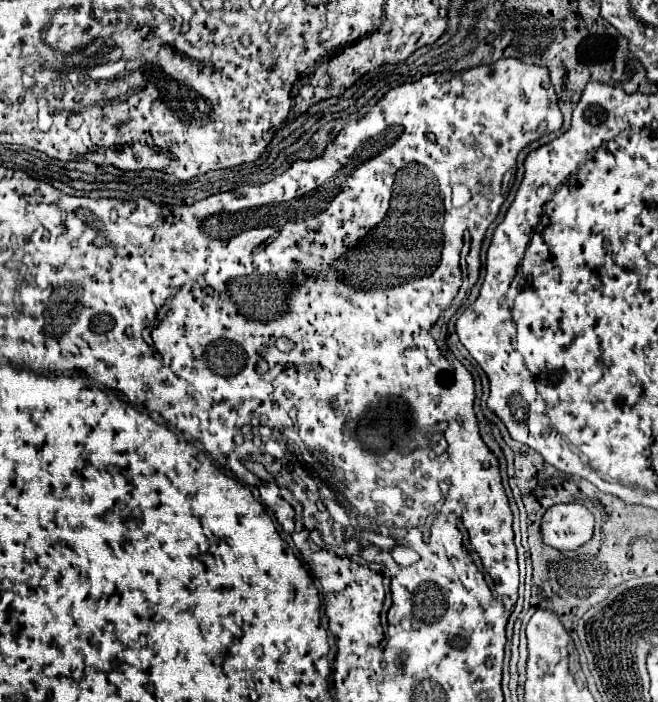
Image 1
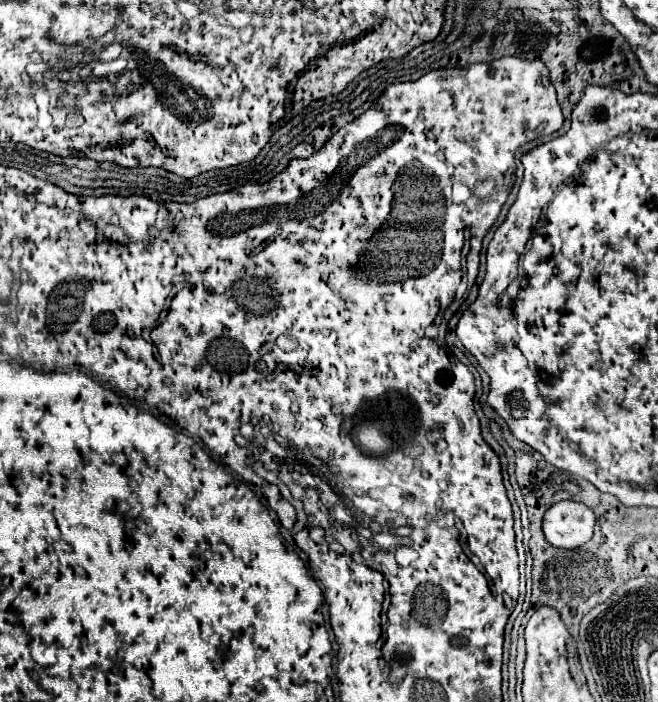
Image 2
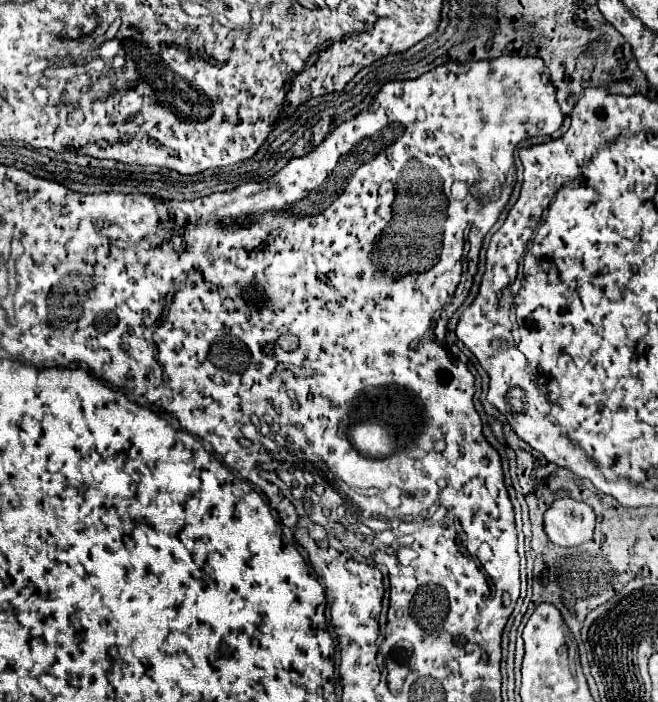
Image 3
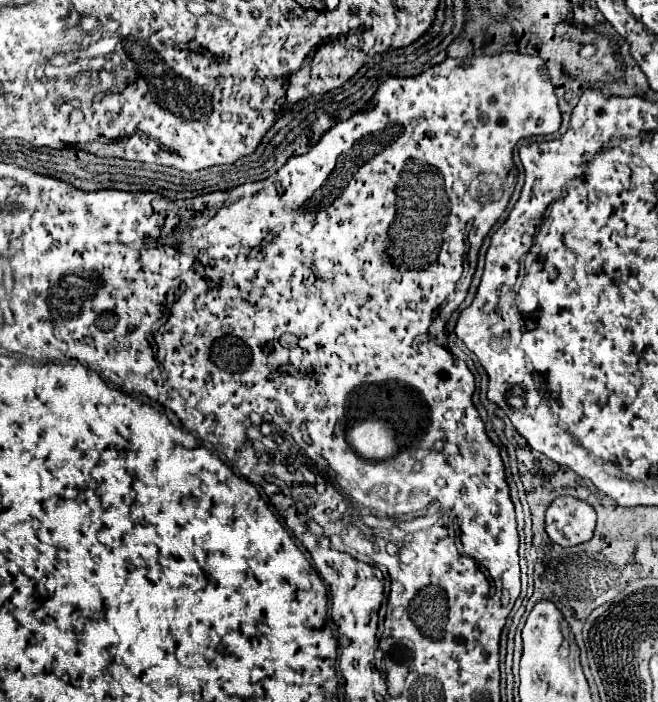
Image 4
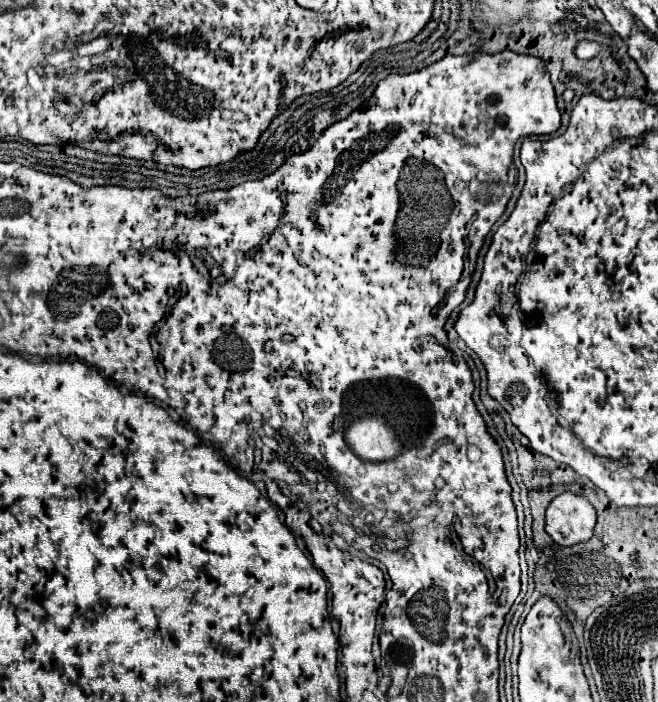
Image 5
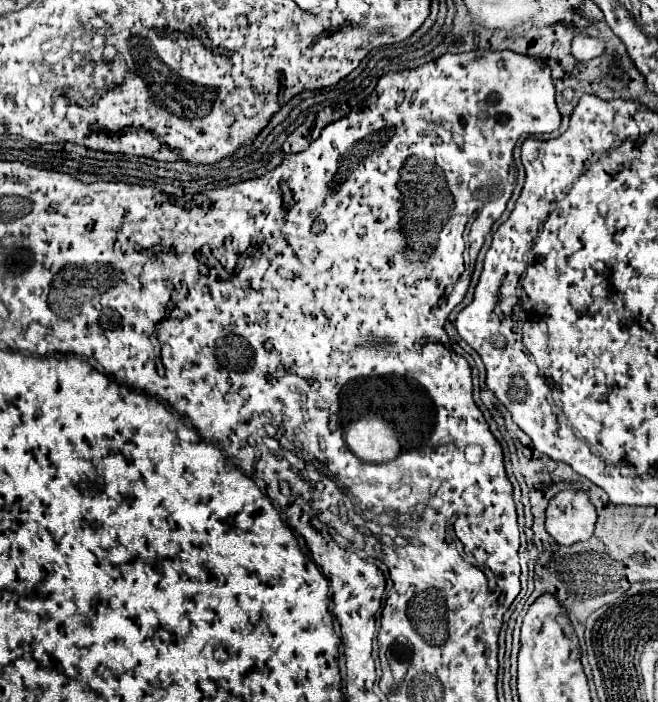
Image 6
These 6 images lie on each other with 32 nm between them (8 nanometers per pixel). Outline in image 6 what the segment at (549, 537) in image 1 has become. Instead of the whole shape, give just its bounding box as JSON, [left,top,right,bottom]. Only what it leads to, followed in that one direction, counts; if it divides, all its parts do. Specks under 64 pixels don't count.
[546,490,596,546]

